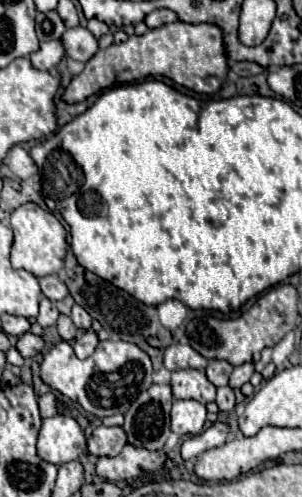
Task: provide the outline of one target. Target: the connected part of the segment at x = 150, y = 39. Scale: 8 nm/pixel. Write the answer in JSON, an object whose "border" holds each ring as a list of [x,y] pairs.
{"border":[[[175,21],[159,29],[151,29],[141,37],[131,35],[125,43],[113,43],[107,49],[99,49],[97,55],[91,61],[87,61],[85,71],[73,77],[73,81],[63,93],[63,99],[67,103],[79,103],[107,87],[133,83],[145,77],[169,77],[195,93],[213,95],[221,89],[227,71],[229,63],[223,45],[223,31],[217,25],[191,25]]]}

